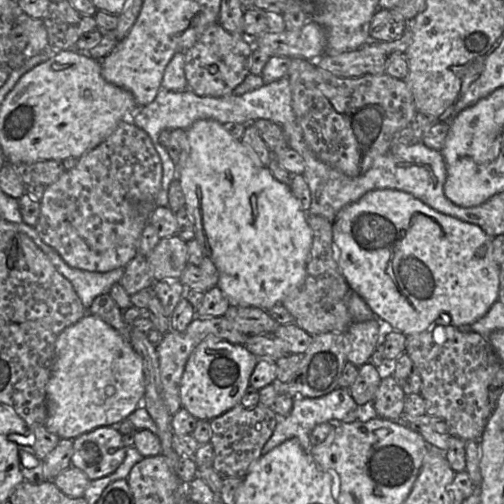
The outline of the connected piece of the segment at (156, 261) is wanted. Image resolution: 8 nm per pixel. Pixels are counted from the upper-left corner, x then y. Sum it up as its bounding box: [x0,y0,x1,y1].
[145,235,188,282]

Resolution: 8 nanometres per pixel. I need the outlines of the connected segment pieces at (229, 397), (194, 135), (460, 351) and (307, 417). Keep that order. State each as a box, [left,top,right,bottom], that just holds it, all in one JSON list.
[[181,336,258,420],[179,120,312,311],[405,318,503,441],[262,388,358,454]]

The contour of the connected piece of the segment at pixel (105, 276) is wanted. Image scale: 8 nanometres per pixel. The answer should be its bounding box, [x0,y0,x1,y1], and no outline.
[13,222,125,312]

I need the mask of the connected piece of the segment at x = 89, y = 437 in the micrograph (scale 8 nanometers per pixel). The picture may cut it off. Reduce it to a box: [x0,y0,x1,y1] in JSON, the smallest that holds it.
[71,426,126,481]

